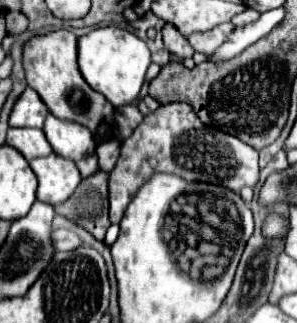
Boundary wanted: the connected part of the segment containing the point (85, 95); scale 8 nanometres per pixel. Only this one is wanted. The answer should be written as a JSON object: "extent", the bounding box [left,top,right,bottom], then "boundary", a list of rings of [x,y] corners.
{"extent":[23,30,115,142],"boundary":[[[57,30],[45,36],[31,38],[25,46],[23,64],[27,84],[41,96],[41,100],[53,116],[87,126],[99,142],[113,136],[111,126],[115,126],[115,108],[103,94],[95,92],[81,76],[77,66],[77,36],[73,32]]]}

